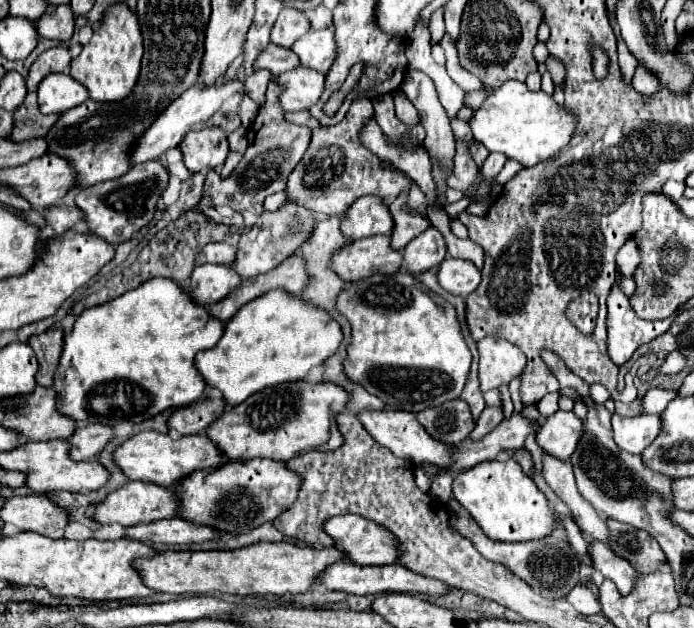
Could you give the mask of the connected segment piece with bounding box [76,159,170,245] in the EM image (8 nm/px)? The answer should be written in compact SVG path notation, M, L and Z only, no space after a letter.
M156 159L146 161L134 165L132 171L118 179L96 183L94 187L82 187L76 195L76 205L86 213L86 223L92 229L92 233L118 245L130 241L132 235L136 235L142 227L146 227L154 219L154 213L158 211L156 203L166 191L168 179L170 173L160 161Z

